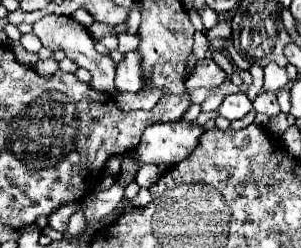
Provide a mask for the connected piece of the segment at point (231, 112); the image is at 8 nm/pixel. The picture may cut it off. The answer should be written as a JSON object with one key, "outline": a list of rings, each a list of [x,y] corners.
{"outline":[[[233,93],[233,95],[227,95],[225,101],[219,105],[217,113],[229,121],[233,119],[243,119],[247,113],[251,111],[251,101],[245,93]]]}

